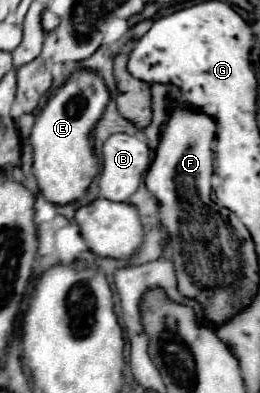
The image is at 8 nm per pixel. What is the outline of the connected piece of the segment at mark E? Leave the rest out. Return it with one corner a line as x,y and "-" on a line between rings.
91,70
75,72
45,104
31,130
33,174
41,196
57,206
75,202
85,196
89,184
97,176
97,158
93,154
91,130
101,118
109,102
109,90

